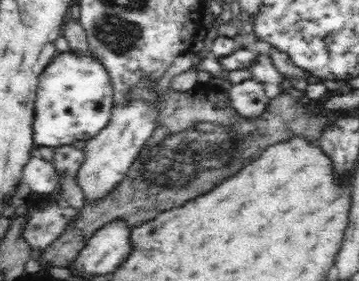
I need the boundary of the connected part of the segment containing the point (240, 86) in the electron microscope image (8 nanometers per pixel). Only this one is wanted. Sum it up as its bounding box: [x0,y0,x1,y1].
[228,79,269,119]

